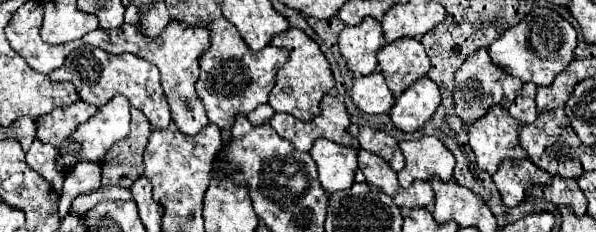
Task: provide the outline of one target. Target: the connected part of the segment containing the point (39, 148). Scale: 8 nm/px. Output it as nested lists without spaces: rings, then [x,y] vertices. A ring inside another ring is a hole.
[[[38,138],[33,141],[30,149],[25,153],[26,162],[31,164],[31,168],[41,172],[41,176],[45,176],[45,180],[49,180],[53,188],[61,190],[65,174],[57,172],[56,157],[56,148],[48,143],[43,144]]]

